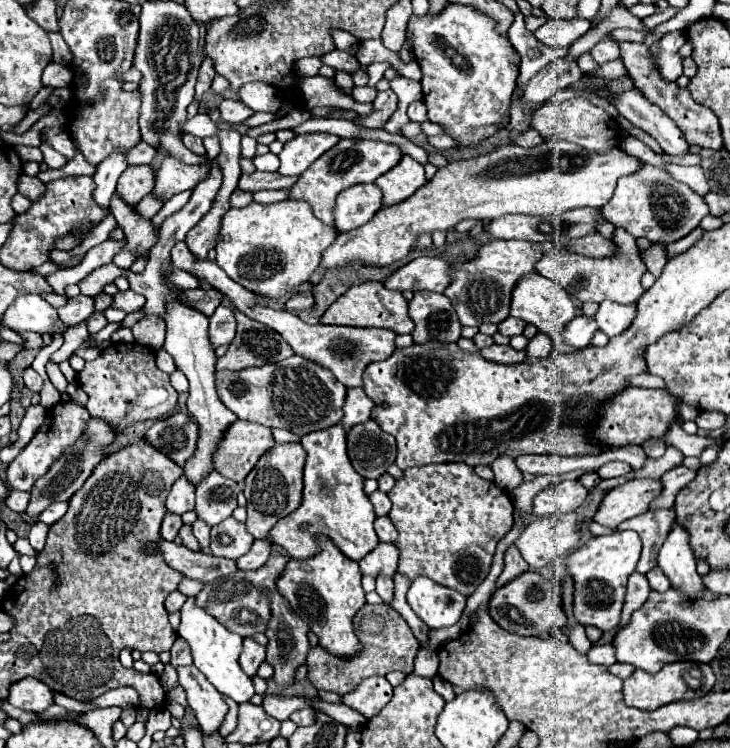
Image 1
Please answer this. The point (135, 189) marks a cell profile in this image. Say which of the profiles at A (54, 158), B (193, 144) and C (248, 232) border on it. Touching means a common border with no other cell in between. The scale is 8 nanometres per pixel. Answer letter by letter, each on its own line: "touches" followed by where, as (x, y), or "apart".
A: apart
B: apart
C: apart

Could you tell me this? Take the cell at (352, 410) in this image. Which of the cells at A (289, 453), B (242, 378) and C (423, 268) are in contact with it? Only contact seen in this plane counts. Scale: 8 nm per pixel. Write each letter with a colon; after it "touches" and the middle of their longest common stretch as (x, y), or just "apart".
A: apart
B: touches (342, 405)
C: apart

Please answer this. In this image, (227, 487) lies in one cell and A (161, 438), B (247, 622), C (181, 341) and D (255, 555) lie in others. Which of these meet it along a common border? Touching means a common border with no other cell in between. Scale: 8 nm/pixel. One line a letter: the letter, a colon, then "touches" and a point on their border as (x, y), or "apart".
A: apart
B: apart
C: touches (203, 476)
D: apart

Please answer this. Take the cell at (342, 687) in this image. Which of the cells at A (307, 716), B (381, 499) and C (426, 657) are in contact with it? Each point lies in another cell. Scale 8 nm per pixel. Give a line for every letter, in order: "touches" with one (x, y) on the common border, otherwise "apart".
A: apart
B: apart
C: touches (414, 657)

